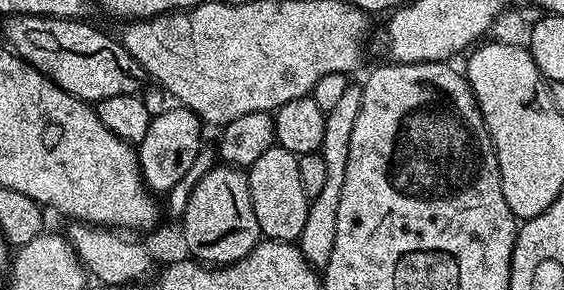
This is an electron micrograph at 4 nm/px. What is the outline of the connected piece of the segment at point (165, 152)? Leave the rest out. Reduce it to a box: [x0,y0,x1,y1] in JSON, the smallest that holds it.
[137,106,204,194]

